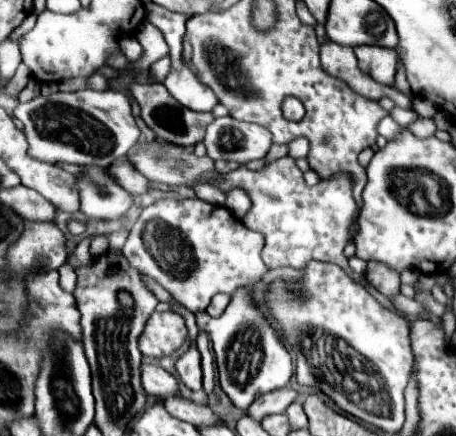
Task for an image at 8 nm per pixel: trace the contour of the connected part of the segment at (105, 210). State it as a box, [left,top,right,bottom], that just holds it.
[77,167,131,219]

